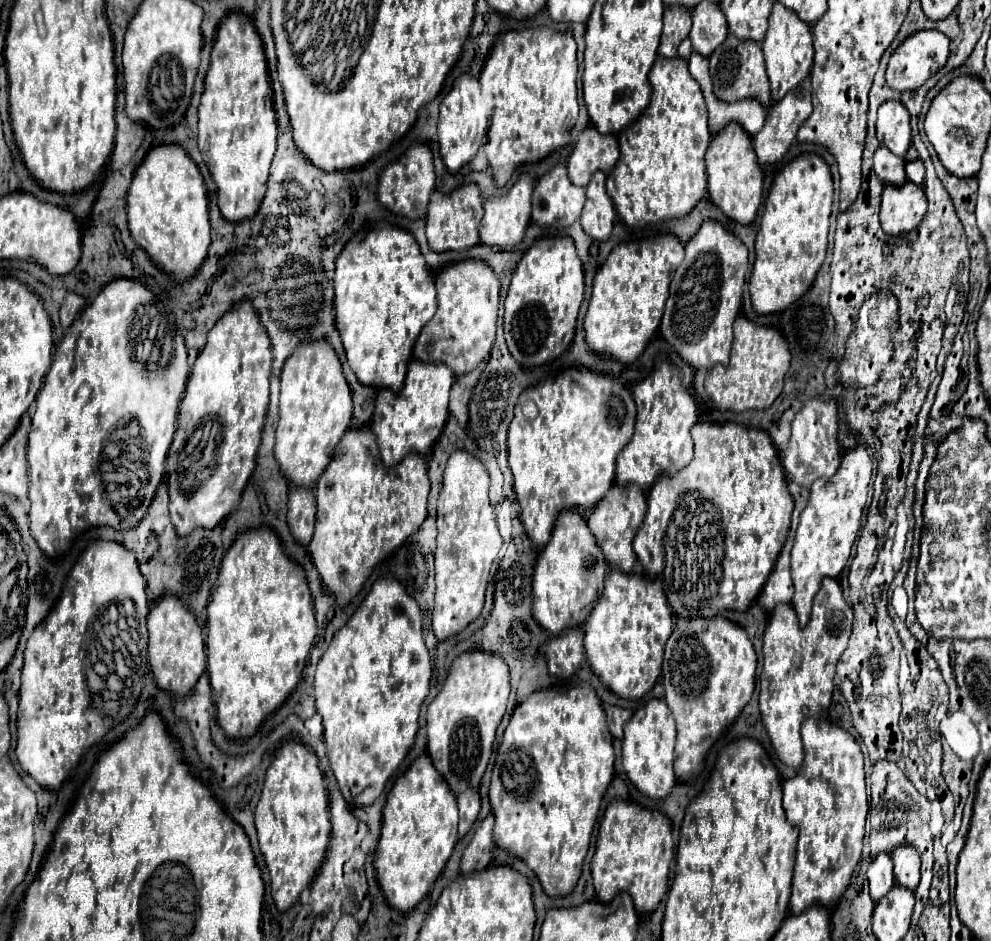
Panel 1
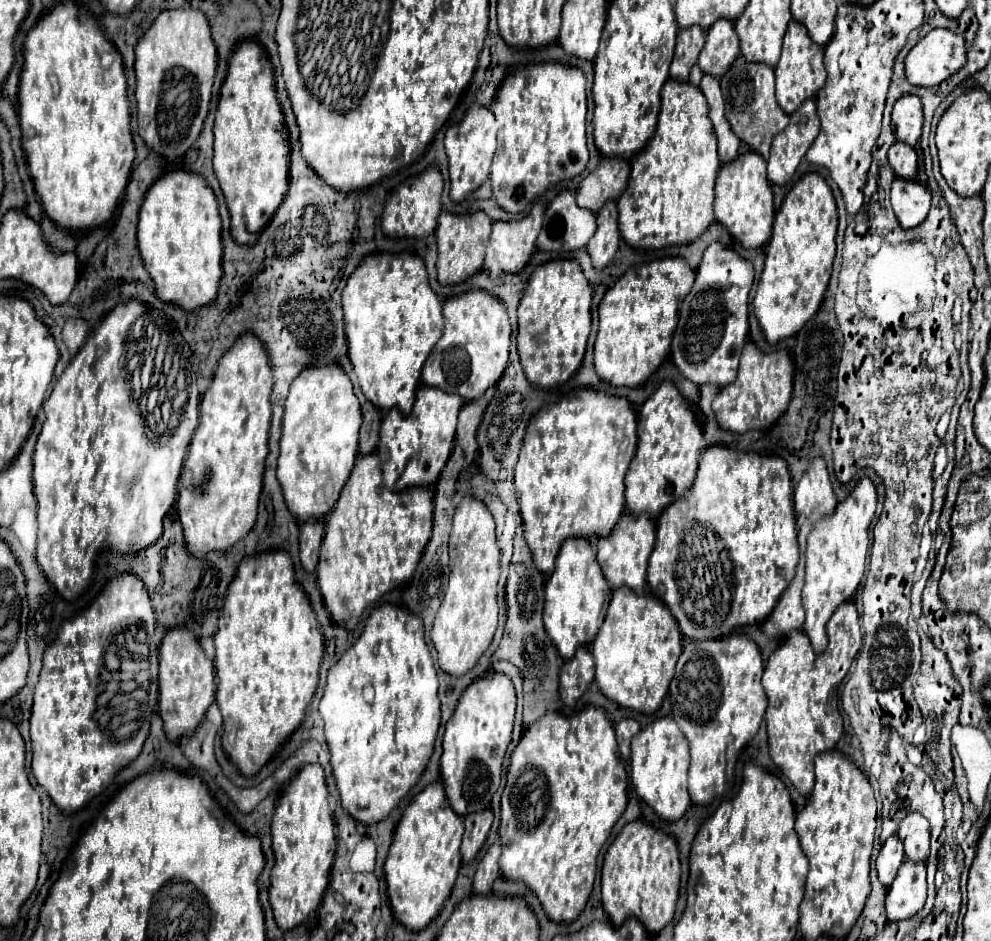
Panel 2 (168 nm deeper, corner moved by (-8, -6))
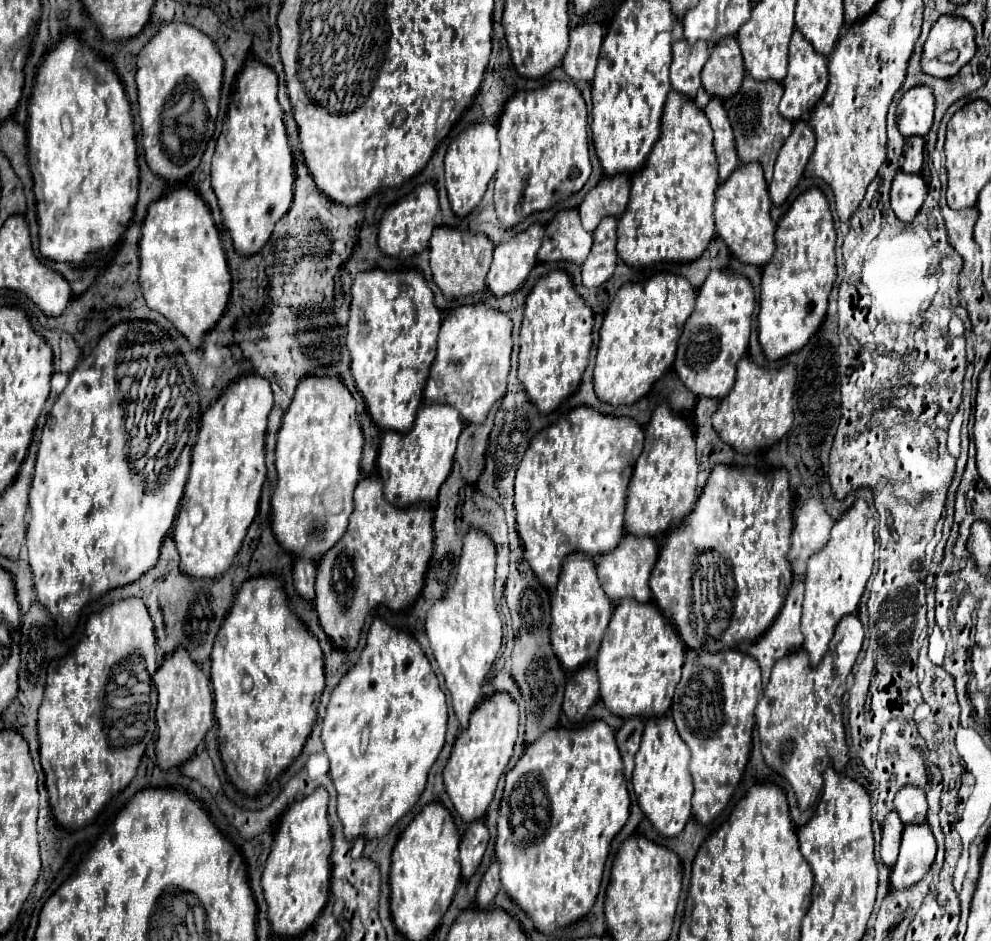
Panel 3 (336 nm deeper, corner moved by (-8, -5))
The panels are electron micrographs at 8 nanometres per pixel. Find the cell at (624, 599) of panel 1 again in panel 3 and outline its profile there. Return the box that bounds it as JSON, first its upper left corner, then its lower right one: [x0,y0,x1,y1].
[596,601,686,717]

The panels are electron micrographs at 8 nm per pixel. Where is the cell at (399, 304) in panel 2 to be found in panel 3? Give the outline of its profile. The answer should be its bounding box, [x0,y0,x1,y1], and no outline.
[346,269,444,433]

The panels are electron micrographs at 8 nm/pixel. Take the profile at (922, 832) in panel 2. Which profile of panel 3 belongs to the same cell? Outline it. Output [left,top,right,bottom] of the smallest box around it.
[894,785,928,825]

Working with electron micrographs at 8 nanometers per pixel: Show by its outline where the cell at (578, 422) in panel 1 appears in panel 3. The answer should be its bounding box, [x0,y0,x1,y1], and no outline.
[514,407,644,589]

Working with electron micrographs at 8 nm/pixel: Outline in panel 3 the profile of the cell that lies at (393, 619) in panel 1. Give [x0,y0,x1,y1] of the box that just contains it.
[322,619,446,841]

